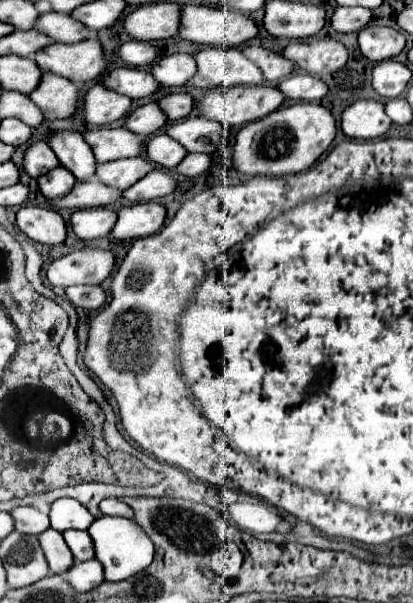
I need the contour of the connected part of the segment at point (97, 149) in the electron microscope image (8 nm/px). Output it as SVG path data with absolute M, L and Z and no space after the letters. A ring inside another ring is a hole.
M126 127L96 129L84 133L86 143L92 147L96 161L114 161L122 157L138 157L144 151L144 137L132 133Z

